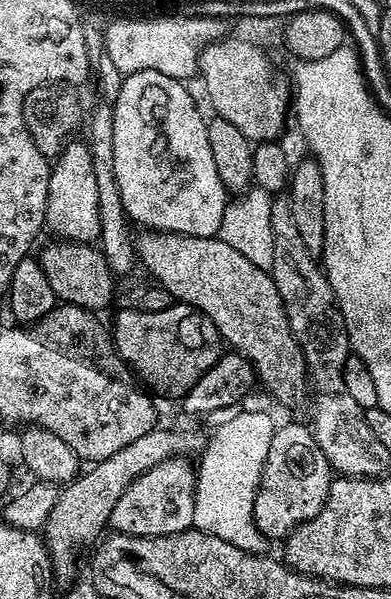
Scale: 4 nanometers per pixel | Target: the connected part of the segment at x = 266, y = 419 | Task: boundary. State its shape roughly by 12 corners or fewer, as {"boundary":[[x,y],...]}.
{"boundary":[[223,417],[201,451],[193,529],[265,555],[254,505],[276,421]]}

